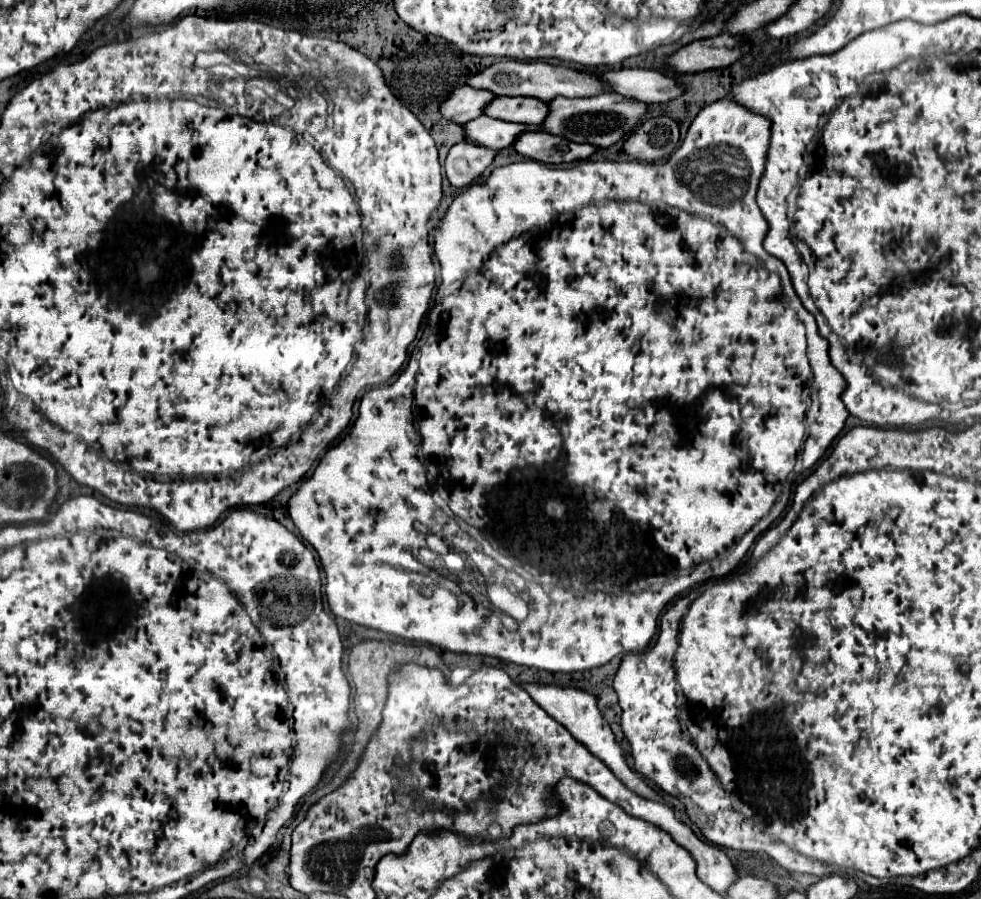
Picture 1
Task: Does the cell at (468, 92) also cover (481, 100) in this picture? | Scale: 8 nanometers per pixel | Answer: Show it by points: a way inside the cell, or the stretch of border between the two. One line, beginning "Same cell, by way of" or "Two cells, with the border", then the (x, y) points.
Same cell, by way of (475, 99)

